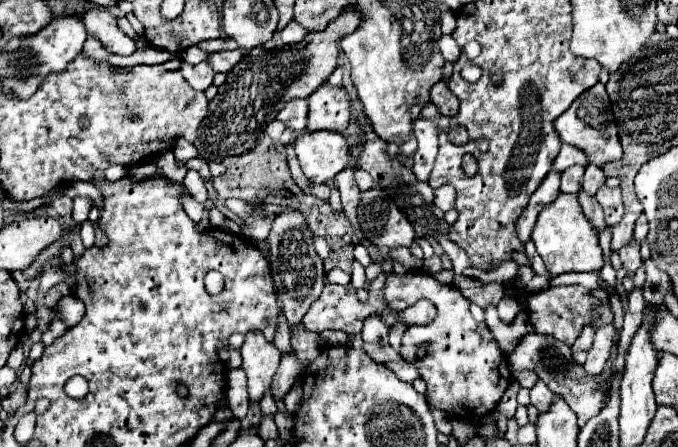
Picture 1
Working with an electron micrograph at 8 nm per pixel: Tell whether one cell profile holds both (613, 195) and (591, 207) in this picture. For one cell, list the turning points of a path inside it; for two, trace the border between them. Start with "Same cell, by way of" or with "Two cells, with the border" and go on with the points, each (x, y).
Two cells, with the border (595, 196), (595, 198), (598, 200), (598, 203), (600, 203), (600, 205), (602, 206), (605, 215), (605, 222), (607, 223), (607, 225)

